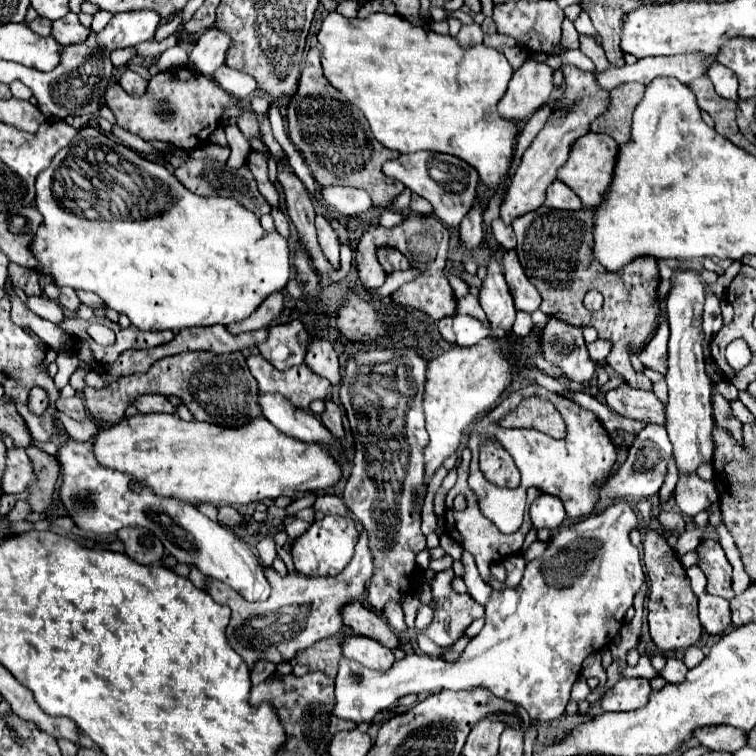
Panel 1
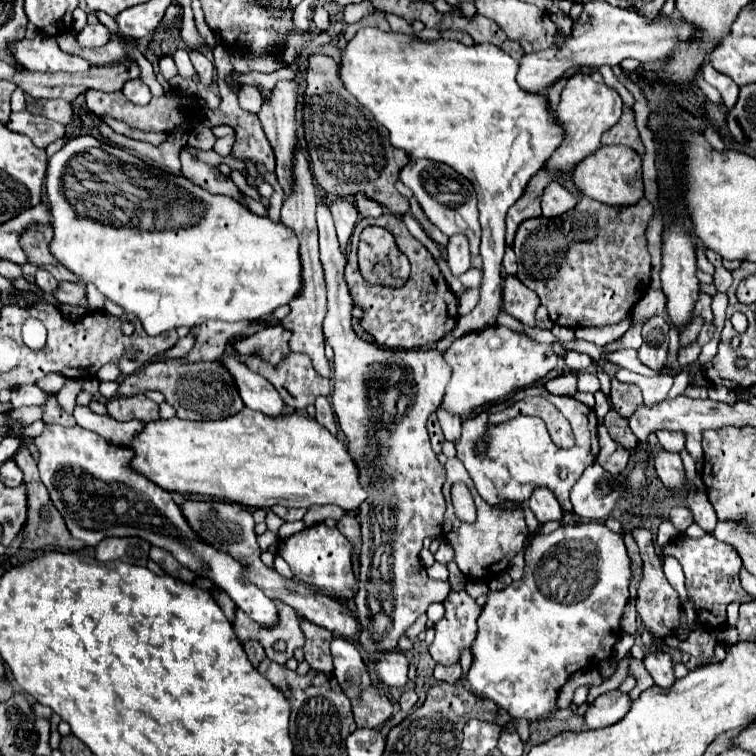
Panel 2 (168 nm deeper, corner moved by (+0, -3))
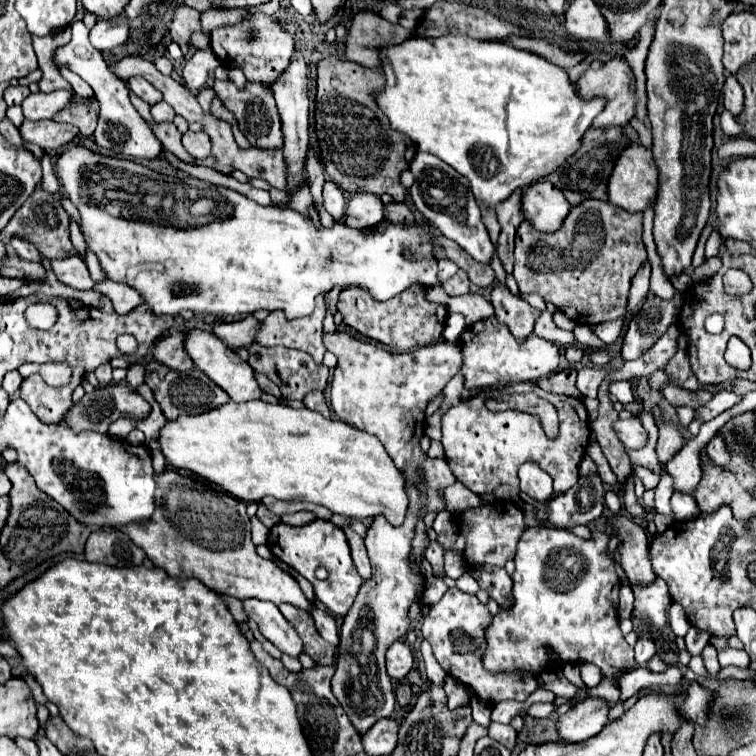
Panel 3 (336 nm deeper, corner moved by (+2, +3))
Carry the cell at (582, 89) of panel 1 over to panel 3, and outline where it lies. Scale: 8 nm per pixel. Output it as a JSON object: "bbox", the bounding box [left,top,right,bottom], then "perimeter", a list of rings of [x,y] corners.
{"bbox":[577,58,635,130],"perimeter":[[[613,58],[609,62],[605,62],[599,70],[587,70],[577,82],[577,94],[579,98],[605,98],[607,106],[605,110],[593,120],[593,130],[605,128],[605,126],[623,126],[631,120],[631,116],[635,114],[635,88],[631,86],[633,80],[633,72],[629,68],[629,64],[625,60]]]}

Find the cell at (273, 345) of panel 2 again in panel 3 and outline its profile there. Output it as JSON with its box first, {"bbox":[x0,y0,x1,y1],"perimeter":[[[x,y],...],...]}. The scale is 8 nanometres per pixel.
{"bbox":[213,316,261,348],"perimeter":[[[247,316],[245,320],[231,322],[231,324],[217,324],[213,328],[213,334],[221,338],[229,348],[249,348],[255,342],[257,330],[261,328],[261,322],[253,316]]]}

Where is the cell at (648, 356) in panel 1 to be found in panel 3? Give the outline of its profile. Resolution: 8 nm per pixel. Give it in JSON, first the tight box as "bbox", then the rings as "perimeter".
{"bbox":[621,292,681,360],"perimeter":[[[679,292],[669,302],[661,298],[653,298],[641,304],[641,308],[631,316],[627,326],[627,334],[621,350],[623,360],[635,360],[643,356],[665,334],[669,324],[677,320],[675,300],[681,300]]]}

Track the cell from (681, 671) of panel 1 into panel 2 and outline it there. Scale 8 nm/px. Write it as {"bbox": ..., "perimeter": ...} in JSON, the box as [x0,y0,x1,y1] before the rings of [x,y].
{"bbox":[643,652,675,688],"perimeter":[[[649,652],[643,658],[643,666],[645,670],[651,674],[653,682],[661,688],[669,688],[675,678],[673,678],[673,662],[669,658],[669,654],[665,652]]]}

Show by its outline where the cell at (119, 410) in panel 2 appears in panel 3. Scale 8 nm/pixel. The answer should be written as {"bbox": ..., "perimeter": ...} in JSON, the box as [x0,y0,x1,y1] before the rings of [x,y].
{"bbox":[65,384,151,434],"perimeter":[[[111,384],[105,388],[97,388],[93,394],[85,394],[81,398],[81,402],[73,404],[73,408],[69,410],[69,414],[65,416],[65,422],[69,428],[73,428],[75,432],[83,432],[83,430],[93,430],[93,432],[101,432],[105,434],[109,424],[115,422],[117,418],[131,418],[131,420],[143,420],[147,418],[151,412],[149,402],[133,388],[125,386],[125,384]]]}

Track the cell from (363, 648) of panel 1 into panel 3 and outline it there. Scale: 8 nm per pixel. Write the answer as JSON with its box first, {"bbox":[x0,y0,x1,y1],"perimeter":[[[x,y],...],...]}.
{"bbox":[387,640,413,680],"perimeter":[[[397,640],[387,650],[387,674],[395,680],[403,680],[413,668],[413,654],[409,644]]]}

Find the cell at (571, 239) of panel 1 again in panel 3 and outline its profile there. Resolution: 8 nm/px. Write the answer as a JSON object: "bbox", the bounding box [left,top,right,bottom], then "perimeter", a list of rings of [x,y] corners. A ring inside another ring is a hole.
{"bbox":[513,200,647,324],"perimeter":[[[585,200],[577,206],[571,206],[565,222],[553,234],[545,234],[541,230],[533,230],[529,222],[521,222],[515,236],[515,270],[513,276],[523,294],[539,294],[545,302],[551,302],[557,310],[561,310],[575,324],[601,324],[607,320],[621,318],[625,314],[627,292],[633,276],[647,260],[647,252],[641,240],[643,226],[641,212],[627,212],[619,206],[613,206],[605,200]],[[557,262],[573,262],[567,268],[557,268]]]}

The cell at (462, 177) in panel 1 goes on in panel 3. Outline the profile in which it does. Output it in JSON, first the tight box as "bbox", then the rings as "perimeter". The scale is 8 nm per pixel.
{"bbox":[409,152,493,262],"perimeter":[[[425,152],[415,154],[411,162],[411,172],[415,176],[415,184],[411,186],[409,194],[413,198],[415,208],[429,220],[431,226],[439,228],[447,238],[455,240],[477,262],[489,262],[493,256],[493,244],[481,220],[481,210],[471,194],[469,180],[461,176],[457,170],[453,170],[449,164],[439,160],[437,156]]]}

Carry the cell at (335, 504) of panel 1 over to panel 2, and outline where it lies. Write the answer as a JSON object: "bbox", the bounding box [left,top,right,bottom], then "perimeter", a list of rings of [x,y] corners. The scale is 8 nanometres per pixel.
{"bbox":[337,514,361,558],"perimeter":[[[347,514],[343,516],[343,520],[339,520],[337,524],[339,532],[343,536],[347,536],[347,540],[353,544],[353,552],[355,552],[355,558],[359,558],[359,552],[361,552],[361,528],[359,528],[359,522],[355,516]]]}

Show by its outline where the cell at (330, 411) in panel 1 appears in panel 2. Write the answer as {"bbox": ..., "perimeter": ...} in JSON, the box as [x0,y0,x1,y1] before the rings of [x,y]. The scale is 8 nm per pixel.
{"bbox":[315,398,337,434],"perimeter":[[[317,398],[315,400],[315,408],[317,408],[317,414],[315,414],[315,420],[325,426],[329,432],[337,434],[337,424],[335,424],[335,416],[333,416],[333,410],[331,410],[331,404],[327,398]]]}

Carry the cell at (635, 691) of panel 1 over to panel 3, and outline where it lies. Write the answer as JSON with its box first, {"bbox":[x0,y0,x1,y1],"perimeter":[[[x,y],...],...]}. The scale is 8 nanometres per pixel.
{"bbox":[559,698,609,742],"perimeter":[[[585,698],[569,712],[559,716],[559,734],[563,742],[583,742],[593,738],[609,722],[609,702],[605,698]]]}

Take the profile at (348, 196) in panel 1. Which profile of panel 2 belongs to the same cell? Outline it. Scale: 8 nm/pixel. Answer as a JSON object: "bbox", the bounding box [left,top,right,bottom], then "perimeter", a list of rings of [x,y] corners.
{"bbox":[355,196,383,218],"perimeter":[[[355,196],[355,204],[357,204],[361,216],[373,216],[373,218],[377,218],[383,212],[381,204],[375,204],[375,200],[369,200],[367,196]]]}

